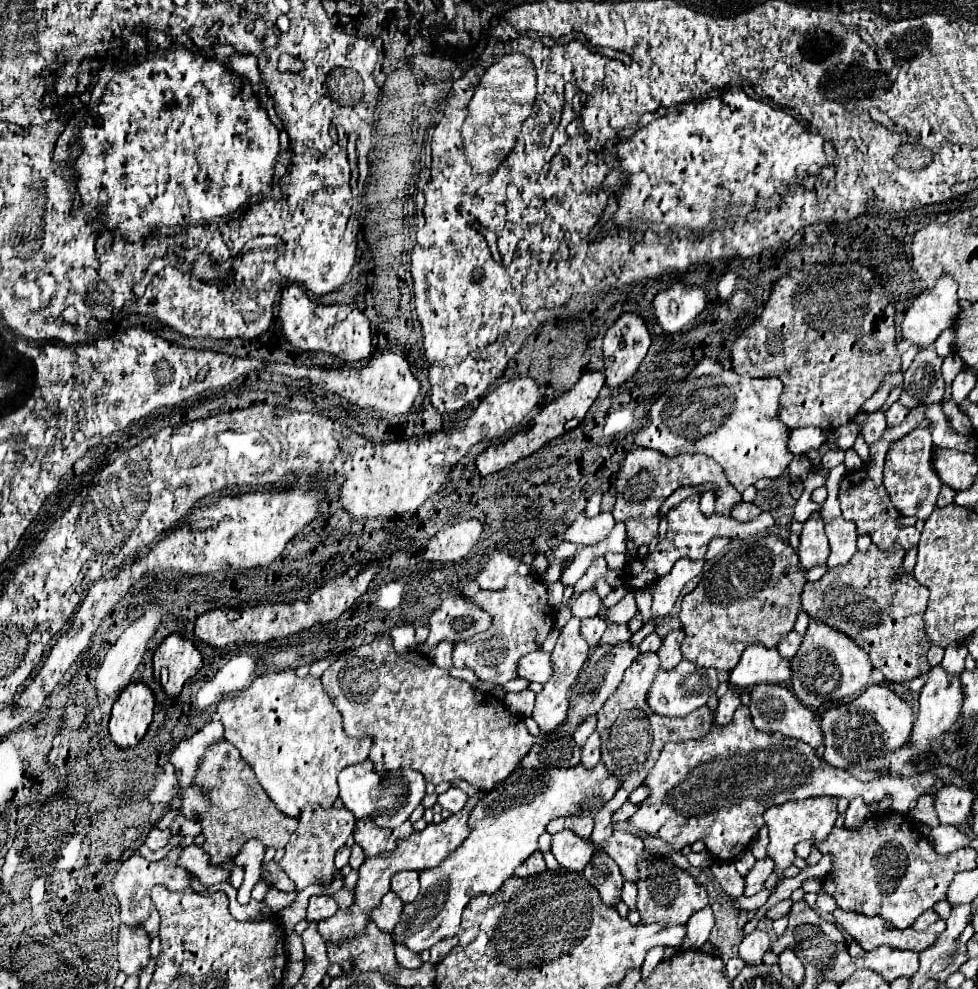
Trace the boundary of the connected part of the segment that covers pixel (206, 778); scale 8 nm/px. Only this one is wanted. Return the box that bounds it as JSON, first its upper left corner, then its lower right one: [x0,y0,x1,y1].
[194,740,298,864]

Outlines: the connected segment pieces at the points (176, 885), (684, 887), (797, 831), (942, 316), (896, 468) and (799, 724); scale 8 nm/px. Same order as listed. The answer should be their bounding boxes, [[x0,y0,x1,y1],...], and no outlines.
[[112,848,190,938],[636,848,710,924],[764,796,838,874],[902,274,960,348],[882,428,942,520],[750,684,824,748]]

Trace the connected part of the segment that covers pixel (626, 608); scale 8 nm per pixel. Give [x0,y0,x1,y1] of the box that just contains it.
[604,594,638,624]

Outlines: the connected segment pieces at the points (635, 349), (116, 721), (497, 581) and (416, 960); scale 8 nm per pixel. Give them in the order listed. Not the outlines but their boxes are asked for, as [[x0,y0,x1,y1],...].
[[604,312,650,386],[110,682,154,748],[476,552,512,590],[395,944,422,969]]

